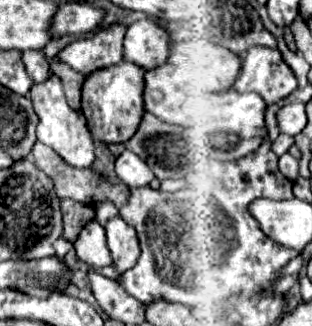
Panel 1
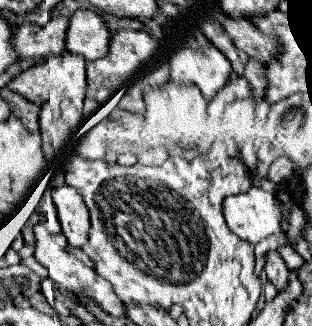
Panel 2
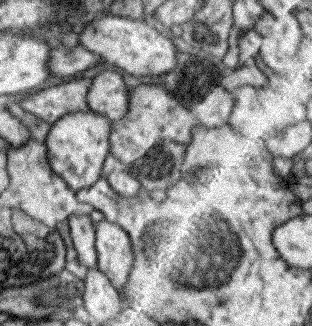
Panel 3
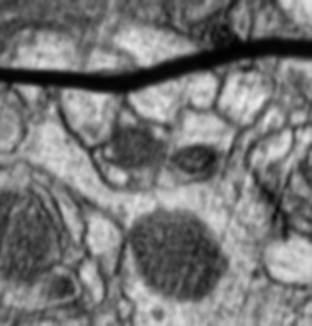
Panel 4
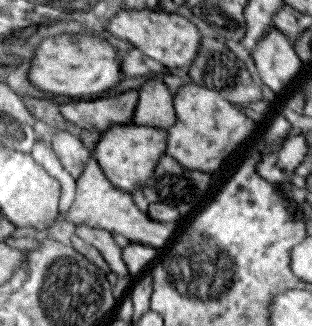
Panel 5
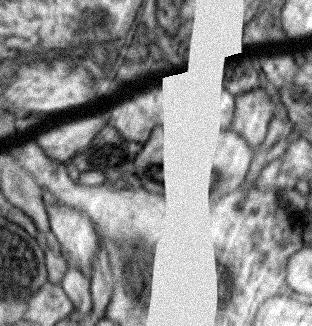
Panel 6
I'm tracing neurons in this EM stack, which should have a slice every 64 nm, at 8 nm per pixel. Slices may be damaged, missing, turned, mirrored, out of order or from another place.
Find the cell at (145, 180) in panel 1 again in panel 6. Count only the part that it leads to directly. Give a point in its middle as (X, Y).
(88, 178)

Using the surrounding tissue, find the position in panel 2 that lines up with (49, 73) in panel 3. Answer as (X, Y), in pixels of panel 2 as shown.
(29, 52)

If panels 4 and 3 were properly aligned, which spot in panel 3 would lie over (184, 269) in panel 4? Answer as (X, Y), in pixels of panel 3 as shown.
(201, 259)

